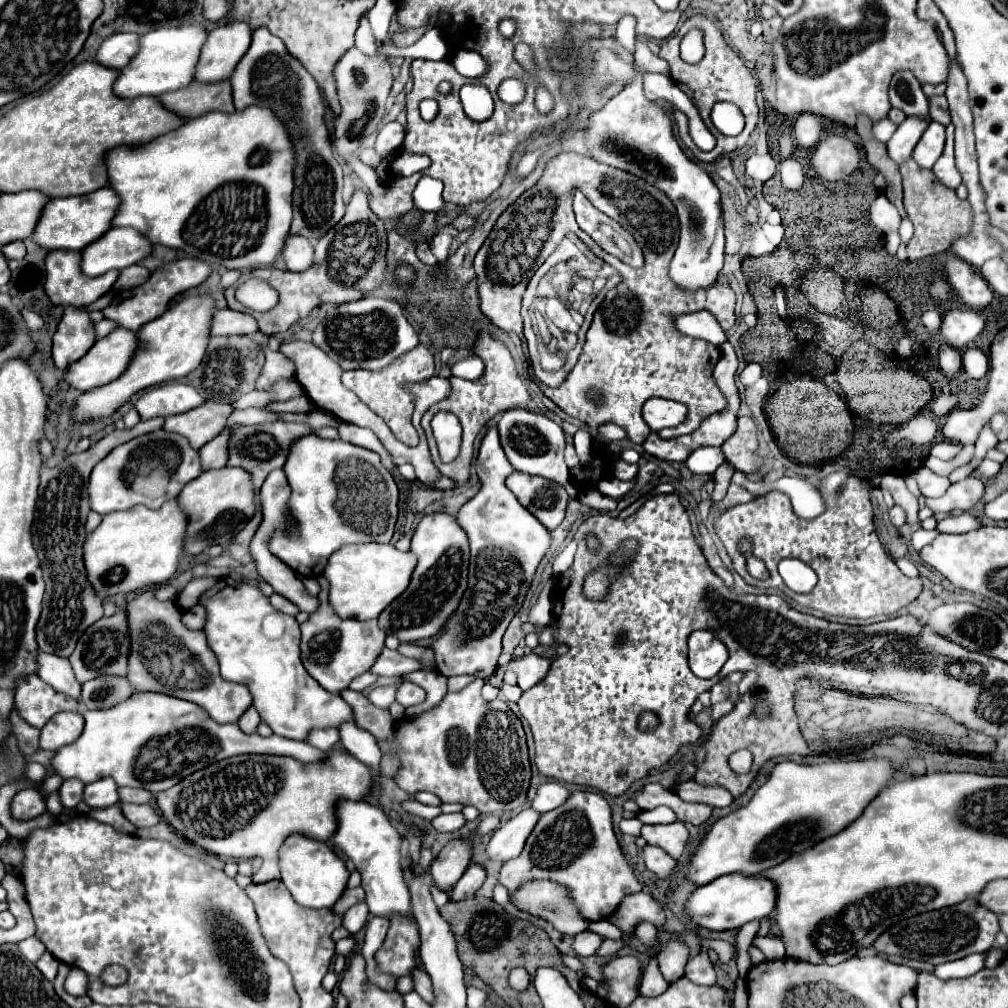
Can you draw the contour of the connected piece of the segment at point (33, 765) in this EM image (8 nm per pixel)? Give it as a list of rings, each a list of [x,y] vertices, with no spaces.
[[[26,762],[24,768],[24,776],[32,782],[42,782],[46,778],[46,766],[38,764],[38,762]]]

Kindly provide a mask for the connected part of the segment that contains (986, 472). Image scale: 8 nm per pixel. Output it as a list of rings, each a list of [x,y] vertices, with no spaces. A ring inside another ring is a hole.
[[[984,460],[984,462],[982,462],[978,468],[976,468],[974,478],[990,478],[990,476],[994,476],[998,470],[1000,470],[1000,464],[998,464],[998,462]]]

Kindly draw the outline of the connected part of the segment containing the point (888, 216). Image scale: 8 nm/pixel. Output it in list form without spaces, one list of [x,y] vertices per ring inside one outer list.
[[[880,194],[872,204],[870,204],[870,220],[872,224],[882,230],[882,232],[890,232],[894,228],[898,228],[900,224],[900,214],[898,210],[888,202],[888,198],[884,194]]]

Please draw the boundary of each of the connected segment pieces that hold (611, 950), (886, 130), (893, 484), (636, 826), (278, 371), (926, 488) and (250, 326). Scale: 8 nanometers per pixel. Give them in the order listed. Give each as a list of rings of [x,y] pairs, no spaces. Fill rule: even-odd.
[[[620,938],[620,940],[604,940],[604,944],[602,944],[600,950],[598,950],[598,956],[618,954],[624,946],[626,946],[626,938]]]
[[[882,118],[874,124],[874,136],[880,140],[880,142],[888,142],[890,136],[896,132],[896,124],[890,122],[888,118]]]
[[[888,474],[888,476],[882,480],[882,488],[886,488],[886,486],[890,488],[890,492],[892,492],[892,496],[894,496],[894,502],[904,508],[904,512],[906,512],[906,516],[908,516],[908,522],[918,520],[918,518],[916,518],[916,516],[918,516],[918,500],[908,492],[904,480],[902,480],[900,476]]]
[[[628,818],[628,820],[622,820],[620,822],[620,830],[624,834],[632,834],[632,836],[640,836],[640,828],[642,828],[642,822],[638,818]]]
[[[264,346],[264,354],[266,354],[266,364],[256,380],[256,390],[270,390],[276,382],[280,380],[296,380],[294,372],[296,366],[292,360],[288,360],[282,352],[272,352],[268,346]]]
[[[926,466],[918,468],[912,476],[914,476],[914,480],[918,482],[918,488],[920,488],[922,496],[936,496],[936,494],[944,494],[944,492],[948,490],[948,486],[950,486],[948,478],[934,474],[934,472],[932,472],[932,470],[928,470]]]
[[[230,308],[216,310],[212,322],[212,336],[230,336],[230,334],[254,334],[258,330],[256,320],[250,314],[236,312]]]

